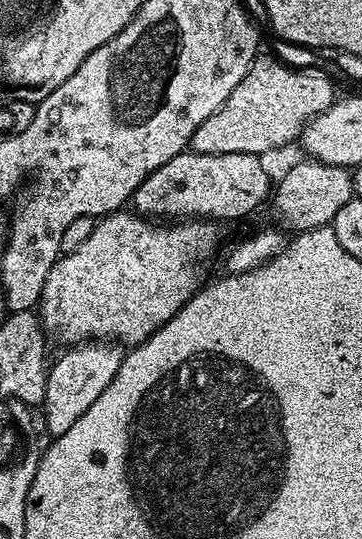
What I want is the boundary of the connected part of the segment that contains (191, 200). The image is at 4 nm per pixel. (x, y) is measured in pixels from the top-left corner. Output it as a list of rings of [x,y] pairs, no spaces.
[[[185,151],[155,169],[136,189],[131,204],[145,219],[160,219],[163,213],[168,219],[197,217],[216,223],[248,217],[264,200],[269,200],[274,189],[274,181],[268,178],[268,169],[260,161],[263,160],[255,153],[202,155]]]

